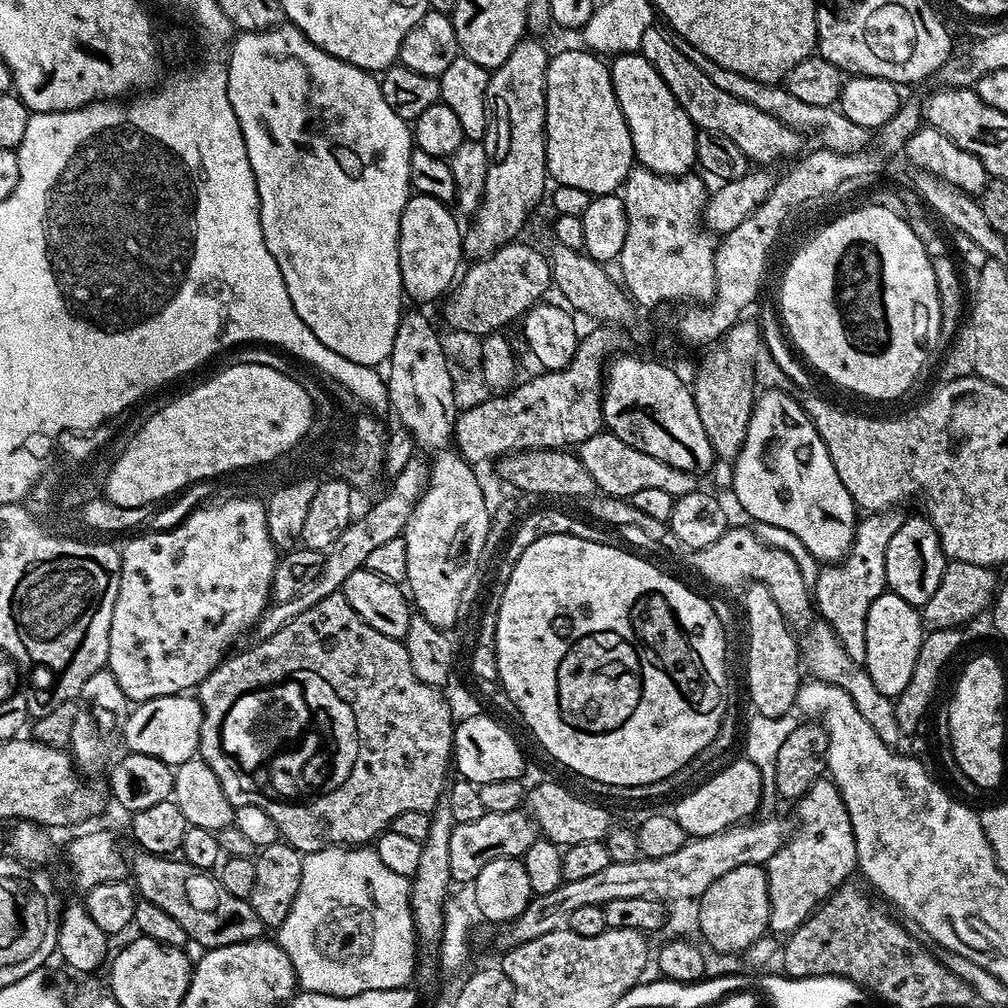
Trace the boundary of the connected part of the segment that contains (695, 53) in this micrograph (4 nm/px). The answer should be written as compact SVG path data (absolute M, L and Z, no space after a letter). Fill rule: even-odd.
M696 47L692 49L692 54L688 54L686 58L689 58L690 62L693 62L702 74L710 78L710 82L714 86L721 87L726 93L740 98L747 104L757 106L758 109L777 117L784 125L788 125L796 131L812 130L816 132L823 147L834 149L835 152L852 153L863 151L868 146L866 145L867 142L868 144L870 142L869 131L862 126L858 126L856 122L850 121L845 115L842 115L837 107L809 106L806 102L802 102L800 98L790 94L787 88L781 85L756 82L752 78L747 78L744 74L737 74L734 70L726 70L725 67L719 66L710 58L707 58L706 54L702 54Z

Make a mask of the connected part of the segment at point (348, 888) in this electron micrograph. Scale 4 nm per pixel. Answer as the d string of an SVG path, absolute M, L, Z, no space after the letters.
M333 846L307 853L302 862L302 886L298 886L298 898L294 898L294 906L290 906L290 914L286 914L286 922L282 922L282 926L278 930L280 949L290 958L290 962L294 966L297 985L306 992L330 994L331 996L353 996L354 994L366 994L366 990L394 990L409 987L414 980L418 959L414 918L408 898L409 887L409 877L394 874L394 870L390 870L383 864L382 858L378 858L375 847Z

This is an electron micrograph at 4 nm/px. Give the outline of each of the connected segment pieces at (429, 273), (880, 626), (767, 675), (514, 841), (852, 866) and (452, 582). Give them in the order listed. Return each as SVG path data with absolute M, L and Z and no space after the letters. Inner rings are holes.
M419 194L408 197L398 230L398 266L404 295L411 303L412 300L416 303L413 305L424 306L420 304L439 301L453 287L461 271L460 260L465 259L464 238L462 224L456 221L455 215L457 213L449 205L438 202L438 198Z
M887 590L874 598L870 614L866 614L866 658L863 665L870 674L870 682L874 682L882 694L895 698L902 694L902 690L906 690L925 635L922 612L917 605Z
M749 583L743 592L744 616L748 619L748 696L759 715L787 716L796 708L802 683L800 644L767 586Z
M515 808L506 814L486 812L475 822L456 824L450 834L450 874L457 885L471 885L482 874L482 866L494 858L523 858L526 850L538 839L538 829L527 811Z
M816 779L794 806L800 825L766 865L770 898L768 926L776 934L791 934L795 928L802 927L836 889L853 879L852 872L854 876L858 868L850 814L831 779Z
M449 450L438 453L432 464L430 460L430 467L426 472L426 487L417 498L402 533L406 542L406 588L410 593L411 603L418 615L426 618L426 622L430 622L436 628L452 630L456 619L461 619L462 594L466 586L470 586L477 579L476 567L480 564L480 555L483 554L484 548L489 547L488 531L492 525L493 513L490 508L488 512L488 500L484 497L484 488L480 485L476 472L477 469L459 452Z

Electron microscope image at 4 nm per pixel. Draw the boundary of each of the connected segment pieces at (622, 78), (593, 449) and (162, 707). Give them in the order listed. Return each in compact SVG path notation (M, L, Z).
M624 52L610 60L612 85L622 106L626 126L632 139L632 154L635 163L663 176L687 176L697 167L696 133L698 131L686 110L670 94L670 86L662 82L658 70L639 52Z
M607 430L594 434L594 438L586 438L586 442L578 446L578 457L605 496L631 498L638 490L666 490L666 494L677 497L698 488L693 473L678 470L678 466L670 466L670 462L658 462L658 458L650 458L650 454L622 442L622 438Z
M192 694L163 696L153 700L141 700L122 721L122 740L128 752L146 754L170 765L193 759L200 751L202 712L199 699Z

